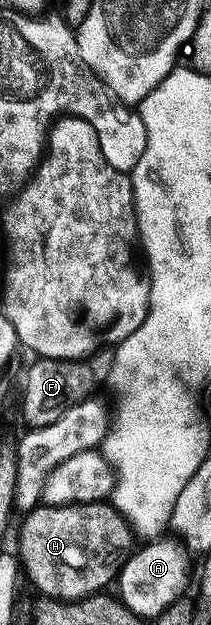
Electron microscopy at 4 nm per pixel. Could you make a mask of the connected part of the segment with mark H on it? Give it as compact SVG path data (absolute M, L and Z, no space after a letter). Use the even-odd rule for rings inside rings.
M110 503L41 504L28 509L24 516L25 521L17 532L16 559L42 597L81 600L108 589L105 587L112 580L114 583L130 551L131 529Z

